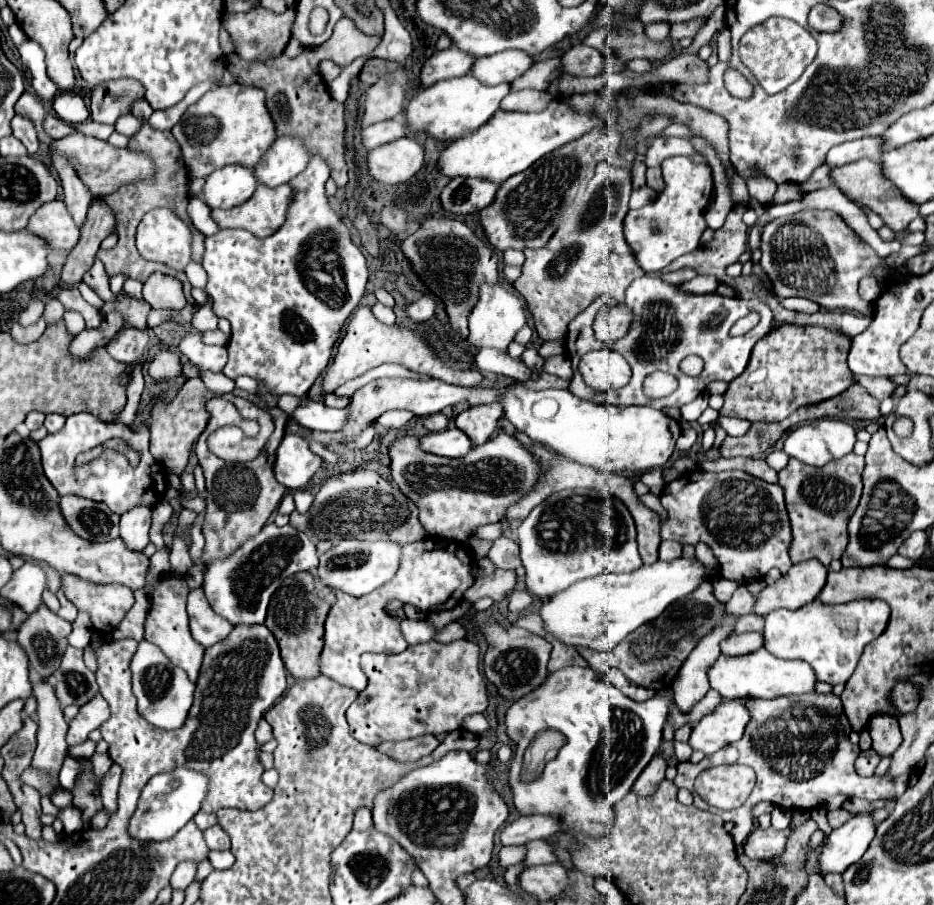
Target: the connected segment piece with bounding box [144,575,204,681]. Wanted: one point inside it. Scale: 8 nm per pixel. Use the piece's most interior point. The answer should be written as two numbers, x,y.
167,627

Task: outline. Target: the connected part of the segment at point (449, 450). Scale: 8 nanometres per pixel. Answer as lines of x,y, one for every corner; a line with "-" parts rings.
456,427
444,429
440,433
428,433
418,437
418,445
422,451
442,457
462,457
466,451
470,451
474,445
470,445
470,439

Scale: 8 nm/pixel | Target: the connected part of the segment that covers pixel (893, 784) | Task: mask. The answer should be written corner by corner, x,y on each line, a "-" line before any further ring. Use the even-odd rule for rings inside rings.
834,693
818,695
784,695
776,699
740,699
746,703
748,711
752,711
752,721
746,725
746,731
740,741
730,747
736,755
726,755
728,751
718,751
712,757
692,765
680,763
678,775
674,779
676,787
684,787
694,795
694,805
698,809
710,809
694,791
694,779
702,769
722,763
744,763
756,771
756,785
742,805
746,819
750,819
750,809
758,801
770,801
784,809
814,809
824,805
832,795
844,793
848,797
864,797
870,801
886,799
888,795
900,797
908,787
908,775
900,775
898,779
890,779
890,775
882,777
858,777
854,771
854,761
860,755
860,747
848,741
850,723
846,723
840,697

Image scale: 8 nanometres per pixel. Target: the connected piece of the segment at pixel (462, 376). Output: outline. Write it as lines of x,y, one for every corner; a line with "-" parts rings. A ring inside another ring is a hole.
356,307
350,315
352,319
346,325
346,337
340,341
338,345
338,355
334,357
334,361
326,367
326,375
324,375
324,391
332,393
334,389
338,389
342,383
366,373
368,369
382,365
386,361
390,363
400,363
404,367
422,367
422,371
426,371
426,375
442,379
446,383
454,383
454,385
464,385
464,387
476,387
482,383
482,373
480,371
472,371
472,369
448,369
442,365
442,361
434,355
434,351
428,347
428,343
424,341
424,337
412,329
400,329
400,327
388,327
384,323
380,323
374,315
370,307

